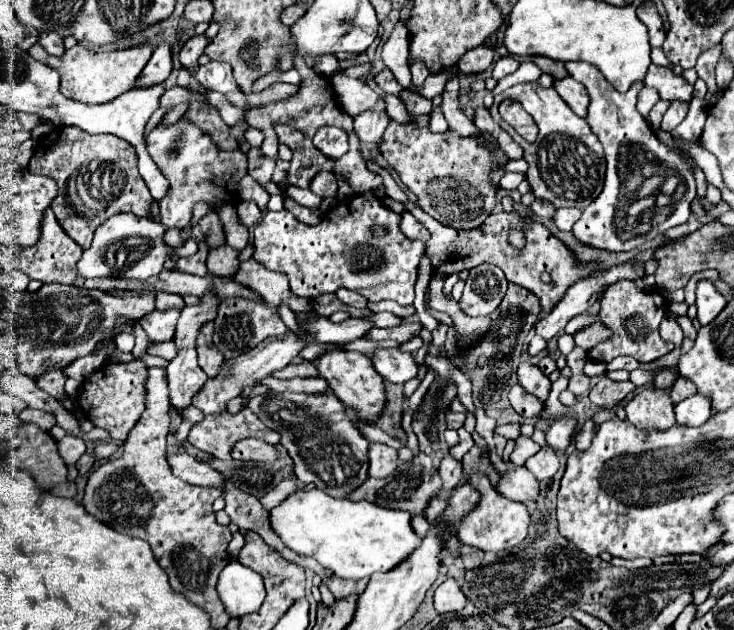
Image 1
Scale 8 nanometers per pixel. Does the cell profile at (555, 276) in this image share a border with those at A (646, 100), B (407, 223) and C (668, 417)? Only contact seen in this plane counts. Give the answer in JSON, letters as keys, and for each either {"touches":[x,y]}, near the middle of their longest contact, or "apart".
{"A":"apart","B":{"touches":[419,222]},"C":"apart"}

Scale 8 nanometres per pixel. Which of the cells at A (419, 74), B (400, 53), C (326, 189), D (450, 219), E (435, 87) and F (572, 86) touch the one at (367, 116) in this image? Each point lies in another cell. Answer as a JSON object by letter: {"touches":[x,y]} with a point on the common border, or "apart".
{"A":"apart","B":"apart","C":"apart","D":{"touches":[383,132]},"E":"apart","F":"apart"}

